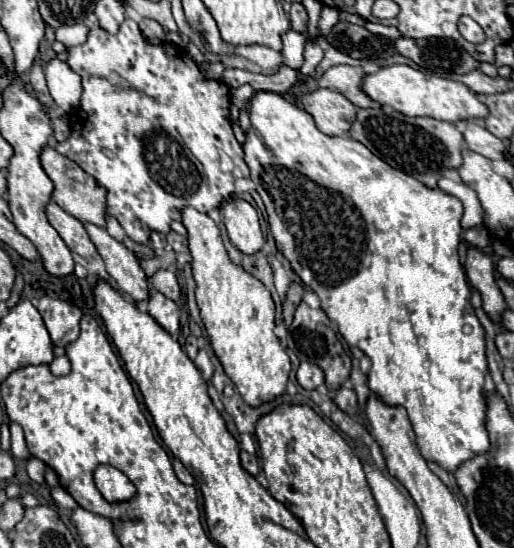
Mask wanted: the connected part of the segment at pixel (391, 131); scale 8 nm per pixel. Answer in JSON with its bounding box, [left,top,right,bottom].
[350,107,462,189]

